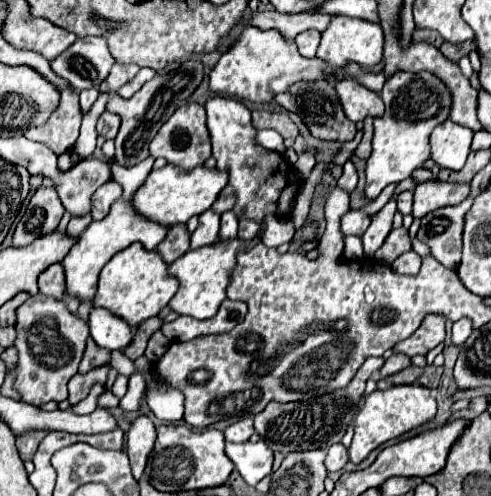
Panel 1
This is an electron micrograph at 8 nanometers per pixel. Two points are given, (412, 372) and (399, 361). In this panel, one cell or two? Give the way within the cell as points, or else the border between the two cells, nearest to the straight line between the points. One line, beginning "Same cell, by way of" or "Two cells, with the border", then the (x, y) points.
Two cells, with the border (382, 378), (388, 377), (389, 375), (394, 375), (395, 373), (398, 373), (399, 371), (406, 369), (407, 367), (409, 367), (409, 365), (412, 365)

